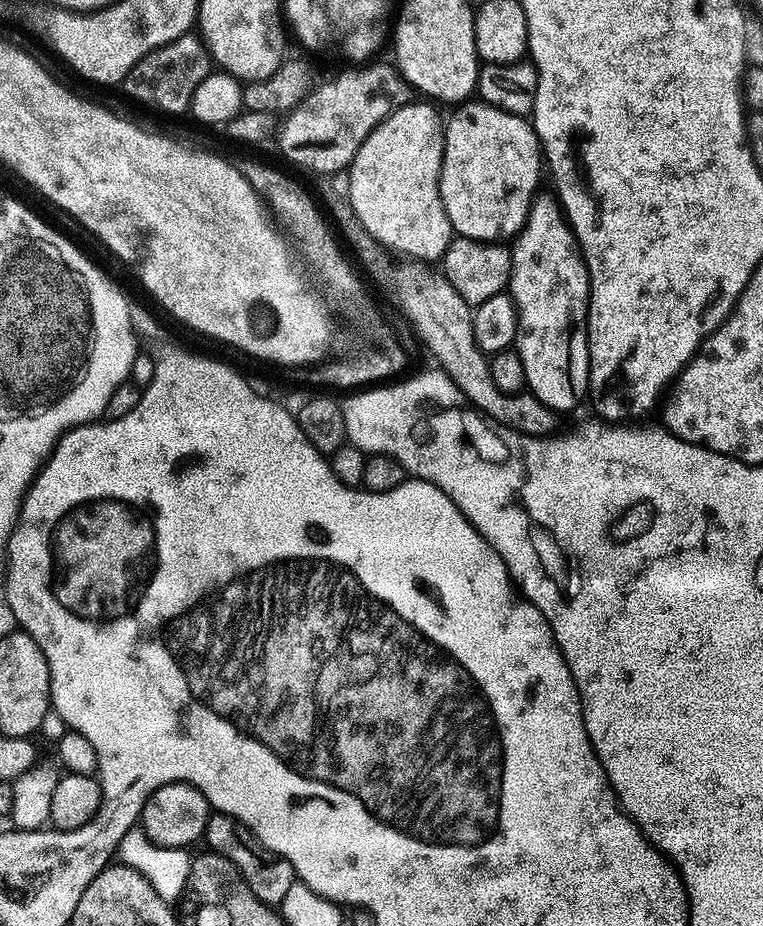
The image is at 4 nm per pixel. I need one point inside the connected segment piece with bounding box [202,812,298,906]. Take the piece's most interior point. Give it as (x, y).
(269, 875)

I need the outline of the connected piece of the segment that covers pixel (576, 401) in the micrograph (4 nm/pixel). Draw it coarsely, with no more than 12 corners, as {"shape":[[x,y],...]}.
{"shape":[[537,195],[507,291],[526,388],[557,414],[589,395],[588,271]]}

